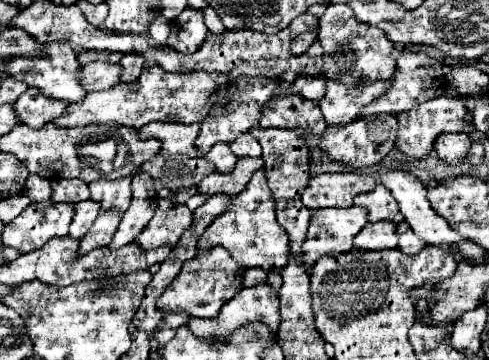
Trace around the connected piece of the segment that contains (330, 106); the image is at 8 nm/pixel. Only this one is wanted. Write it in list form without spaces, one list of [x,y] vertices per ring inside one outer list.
[[[326,81],[328,93],[318,103],[328,125],[348,125],[356,119],[356,113],[372,103],[376,97],[384,95],[388,89],[388,81],[376,81],[372,85],[356,85],[356,89],[348,89],[336,81]]]

